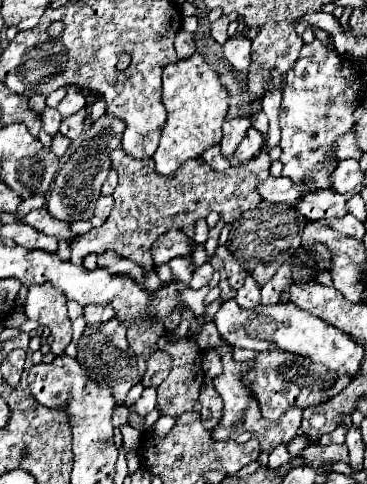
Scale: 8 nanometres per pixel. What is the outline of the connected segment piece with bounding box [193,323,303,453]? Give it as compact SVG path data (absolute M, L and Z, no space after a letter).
M213 323L203 325L197 333L193 333L193 339L197 341L197 345L201 349L215 349L221 355L221 363L223 363L221 375L213 379L215 389L223 397L223 421L219 421L219 425L215 429L211 429L211 437L215 441L247 443L249 439L257 439L263 445L263 451L271 453L279 443L287 443L297 435L297 429L299 429L301 419L303 419L303 409L289 409L287 413L283 413L283 417L279 417L279 421L267 421L261 415L259 403L257 403L255 395L251 393L249 383L245 383L245 377L251 371L253 361L235 361L233 359L233 349L223 345L223 341L221 341L221 337L219 337Z

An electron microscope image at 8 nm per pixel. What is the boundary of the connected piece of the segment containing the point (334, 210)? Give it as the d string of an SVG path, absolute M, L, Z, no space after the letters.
M317 189L315 193L307 193L295 203L295 209L305 217L305 219L323 219L323 217L343 217L347 215L345 211L345 201L351 197L333 193L331 189Z

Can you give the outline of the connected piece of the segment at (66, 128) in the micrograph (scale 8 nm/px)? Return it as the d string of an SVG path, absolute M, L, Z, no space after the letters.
M81 109L79 113L75 113L75 115L71 115L71 117L65 117L65 119L61 121L59 133L61 133L63 137L67 137L67 139L77 139L77 137L81 135L81 131L83 131L83 121L85 121L85 117L87 117L87 109Z

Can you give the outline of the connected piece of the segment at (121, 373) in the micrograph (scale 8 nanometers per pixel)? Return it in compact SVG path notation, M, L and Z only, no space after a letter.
M115 319L103 323L101 327L87 327L83 331L83 337L77 345L77 349L79 349L77 361L83 365L83 371L87 373L87 377L91 377L95 383L115 387L119 381L129 381L139 375L137 359L127 345L125 331L127 331L127 327L117 323Z

